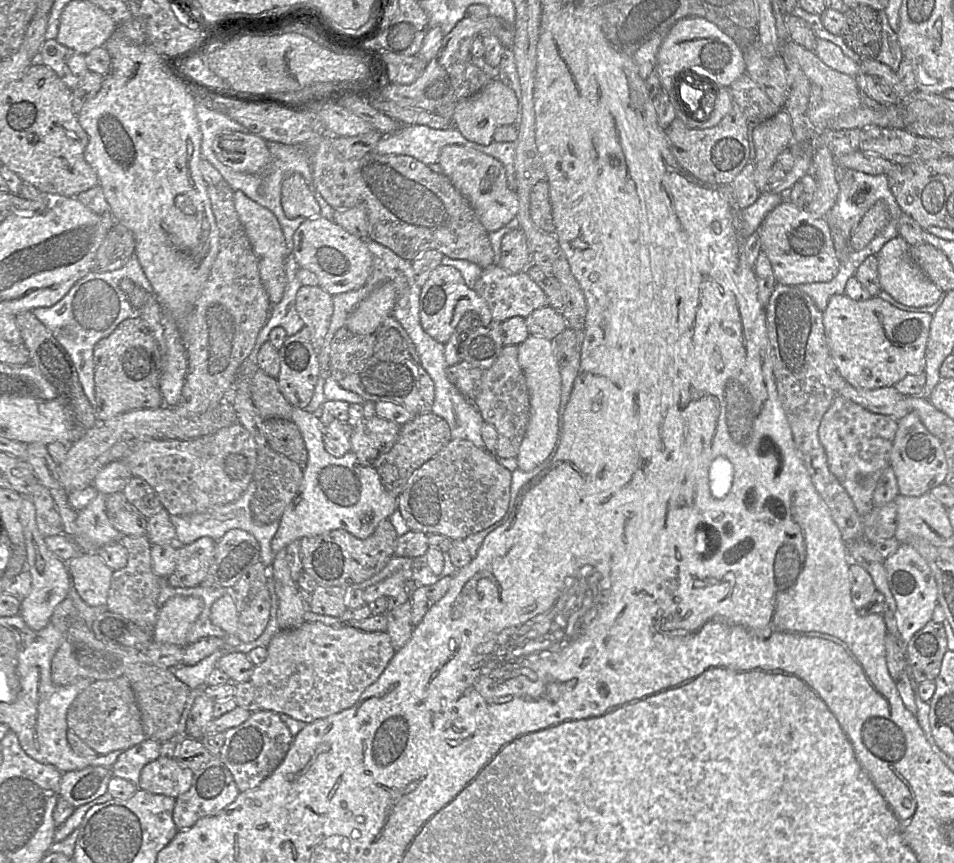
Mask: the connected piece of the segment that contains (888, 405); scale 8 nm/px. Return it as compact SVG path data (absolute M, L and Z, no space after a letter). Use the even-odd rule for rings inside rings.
M835 369L832 374L832 388L837 395L871 412L887 415L896 420L900 420L910 412L908 396L900 394L894 386L872 390L856 389L848 384Z

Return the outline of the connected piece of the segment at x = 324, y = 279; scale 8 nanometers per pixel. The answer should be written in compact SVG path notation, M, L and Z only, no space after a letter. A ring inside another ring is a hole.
M322 215L305 219L293 234L293 254L300 267L316 274L319 286L332 296L365 285L373 257L365 242Z

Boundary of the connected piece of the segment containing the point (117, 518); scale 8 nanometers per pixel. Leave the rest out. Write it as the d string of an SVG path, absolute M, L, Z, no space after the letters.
M123 491L106 495L107 515L122 536L147 536L148 519L128 502Z

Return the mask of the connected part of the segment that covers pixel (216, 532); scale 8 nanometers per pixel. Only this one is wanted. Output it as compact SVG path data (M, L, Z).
M254 479L249 483L245 492L235 501L215 505L202 513L187 516L170 516L171 522L176 531L175 543L177 545L188 545L201 537L210 537L216 542L220 540L226 532L232 529L241 529L253 535L260 545L260 561L268 568L272 566L275 554L271 549L271 542L278 531L280 520L271 524L260 524L254 521L250 503L256 492L256 482Z

